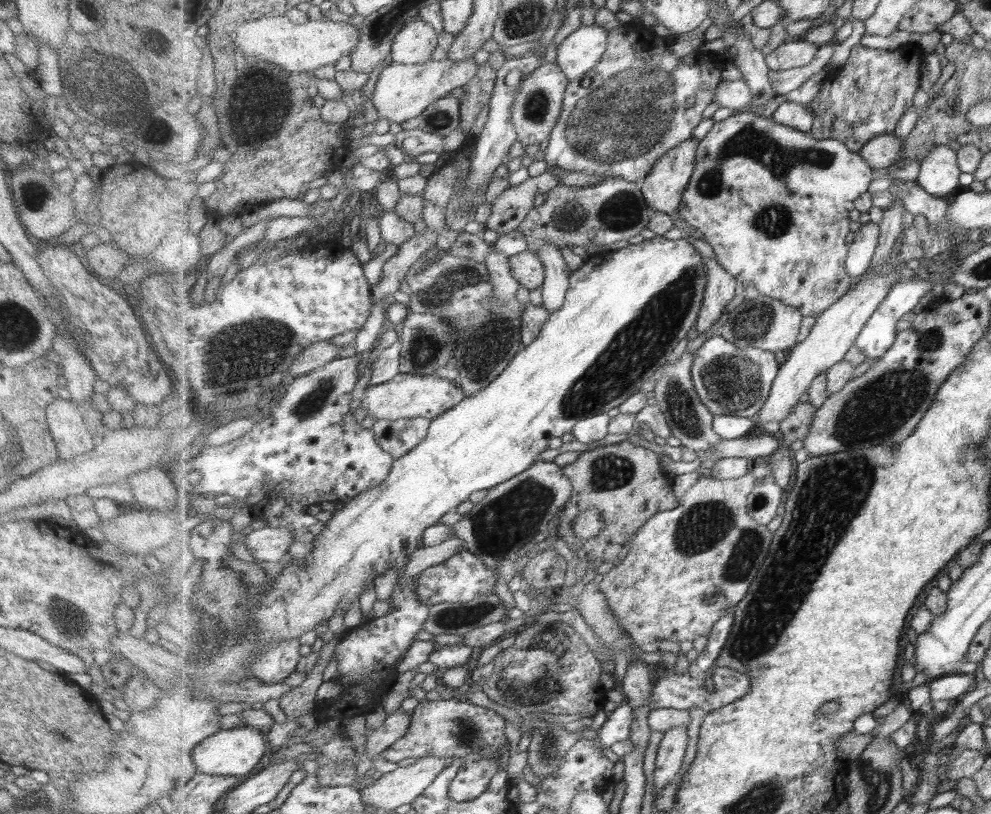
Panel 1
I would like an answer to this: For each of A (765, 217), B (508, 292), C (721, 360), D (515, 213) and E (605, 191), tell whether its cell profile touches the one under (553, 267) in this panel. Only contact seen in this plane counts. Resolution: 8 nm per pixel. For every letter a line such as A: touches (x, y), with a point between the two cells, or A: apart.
A: apart
B: apart
C: apart
D: apart
E: touches (546, 244)

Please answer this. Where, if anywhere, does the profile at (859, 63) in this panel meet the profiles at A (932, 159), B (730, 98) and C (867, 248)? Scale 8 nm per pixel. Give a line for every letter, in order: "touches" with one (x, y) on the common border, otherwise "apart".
A: apart
B: apart
C: apart

